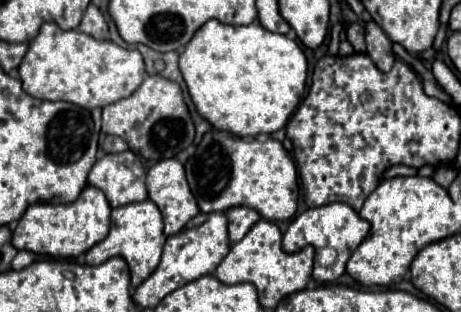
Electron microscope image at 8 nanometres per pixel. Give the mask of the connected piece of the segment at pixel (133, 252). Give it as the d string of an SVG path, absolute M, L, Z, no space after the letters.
M142 200L142 202L132 202L126 206L118 206L112 210L112 226L110 234L94 244L92 250L86 252L86 264L98 266L106 262L112 256L122 256L132 272L132 286L140 286L158 266L160 256L162 256L162 246L166 242L164 236L164 222L158 206L152 200Z

